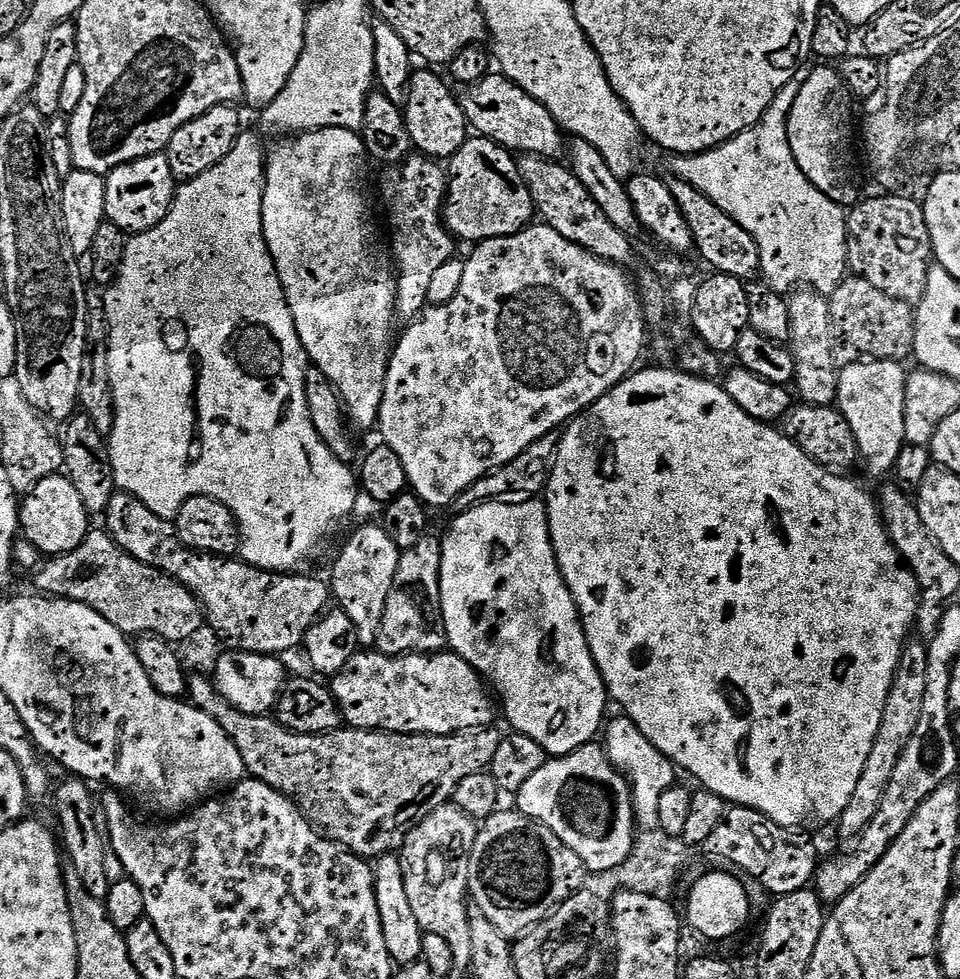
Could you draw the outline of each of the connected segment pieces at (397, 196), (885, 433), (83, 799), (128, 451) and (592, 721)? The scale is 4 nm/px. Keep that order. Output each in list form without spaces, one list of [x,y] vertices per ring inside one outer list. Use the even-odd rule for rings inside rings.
[[[413,154],[401,164],[383,169],[380,196],[388,211],[388,228],[392,231],[390,259],[396,279],[396,313],[404,322],[411,322],[429,307],[428,295],[434,273],[456,255],[457,241],[444,224],[444,201],[448,198],[448,174],[441,161],[430,156]]]
[[[861,359],[839,369],[840,391],[852,392],[852,404],[843,405],[842,411],[856,439],[859,459],[864,460],[872,476],[884,476],[896,464],[900,451],[906,448],[906,382],[908,372],[899,360]]]
[[[67,778],[55,785],[54,800],[56,796],[56,820],[60,823],[58,827],[58,840],[62,845],[63,855],[70,863],[70,871],[78,874],[78,882],[82,882],[82,886],[86,886],[86,894],[90,894],[90,898],[98,898],[104,902],[107,898],[108,889],[110,887],[110,879],[108,880],[108,860],[110,861],[110,852],[106,847],[106,836],[102,831],[101,825],[98,823],[98,804],[92,801],[92,792],[87,783],[79,778]]]
[[[248,130],[241,131],[238,142],[234,142],[234,146],[230,150],[230,154],[226,154],[226,158],[222,158],[222,162],[218,162],[214,166],[210,166],[210,170],[206,170],[202,174],[198,174],[192,180],[185,180],[176,189],[176,197],[172,199],[170,210],[166,214],[166,218],[162,218],[162,222],[158,222],[158,226],[154,226],[145,232],[138,232],[127,237],[128,245],[124,251],[122,258],[122,266],[120,273],[116,275],[116,279],[112,281],[110,287],[103,293],[104,297],[104,313],[108,316],[108,357],[110,358],[110,386],[112,387],[112,397],[114,398],[114,418],[116,419],[116,427],[114,429],[114,437],[116,436],[116,444],[114,440],[114,475],[116,478],[116,487],[119,491],[128,492],[134,498],[138,498],[138,502],[142,502],[146,506],[150,506],[150,510],[154,510],[154,514],[158,514],[158,518],[163,520],[175,521],[176,515],[182,510],[182,506],[190,498],[195,496],[209,496],[218,502],[222,502],[234,514],[236,525],[240,527],[240,550],[239,559],[245,564],[252,564],[255,568],[262,568],[270,572],[283,573],[285,570],[296,570],[300,563],[319,546],[324,540],[324,535],[331,530],[332,524],[336,524],[339,520],[344,520],[356,508],[356,492],[358,494],[358,476],[355,471],[351,472],[349,465],[343,460],[339,460],[334,453],[322,442],[322,438],[318,438],[318,430],[314,430],[314,422],[310,422],[310,410],[306,406],[306,374],[310,367],[310,361],[306,350],[302,346],[302,342],[298,338],[298,330],[294,326],[294,318],[290,314],[290,306],[286,302],[286,294],[282,290],[282,282],[278,278],[278,270],[272,261],[270,250],[266,246],[266,238],[264,237],[264,227],[262,226],[262,198],[264,197],[264,165],[266,163],[266,144],[259,140],[254,133]]]
[[[539,499],[527,500],[521,504],[478,504],[468,512],[459,513],[455,519],[456,521],[449,526],[448,533],[442,536],[440,546],[442,550],[440,601],[448,635],[448,648],[457,656],[462,657],[474,671],[480,673],[481,677],[487,681],[491,691],[498,697],[502,716],[508,719],[509,729],[512,732],[520,732],[526,738],[534,738],[534,742],[538,742],[538,746],[542,746],[549,757],[568,756],[584,744],[593,743],[605,723],[604,703],[609,703],[610,697],[605,689],[598,666],[590,654],[590,646],[586,642],[586,634],[580,621],[580,611],[576,609],[576,603],[566,582],[560,577],[560,567],[556,561],[552,535],[548,529],[547,507]]]

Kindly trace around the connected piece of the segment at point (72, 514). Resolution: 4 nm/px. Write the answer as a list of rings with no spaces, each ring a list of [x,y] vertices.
[[[63,474],[48,476],[32,487],[23,497],[20,509],[19,531],[23,539],[29,540],[45,557],[61,556],[81,544],[90,531],[90,514],[78,498],[78,490]]]

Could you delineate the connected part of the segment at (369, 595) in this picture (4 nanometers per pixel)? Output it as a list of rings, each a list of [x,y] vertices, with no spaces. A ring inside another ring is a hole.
[[[379,523],[364,524],[345,542],[344,549],[332,564],[330,592],[346,618],[354,622],[357,645],[375,645],[382,630],[382,614],[386,614],[386,598],[390,598],[394,574],[398,574],[401,551],[401,548],[394,546],[394,542],[390,542],[390,534],[386,534]]]

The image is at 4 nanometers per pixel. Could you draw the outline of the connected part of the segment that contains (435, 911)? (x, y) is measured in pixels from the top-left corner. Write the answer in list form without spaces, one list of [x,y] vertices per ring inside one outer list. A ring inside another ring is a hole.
[[[449,802],[438,806],[438,810],[419,821],[398,852],[414,918],[418,918],[425,932],[438,934],[438,938],[445,940],[454,954],[467,954],[471,949],[468,871],[477,831],[477,821]]]

